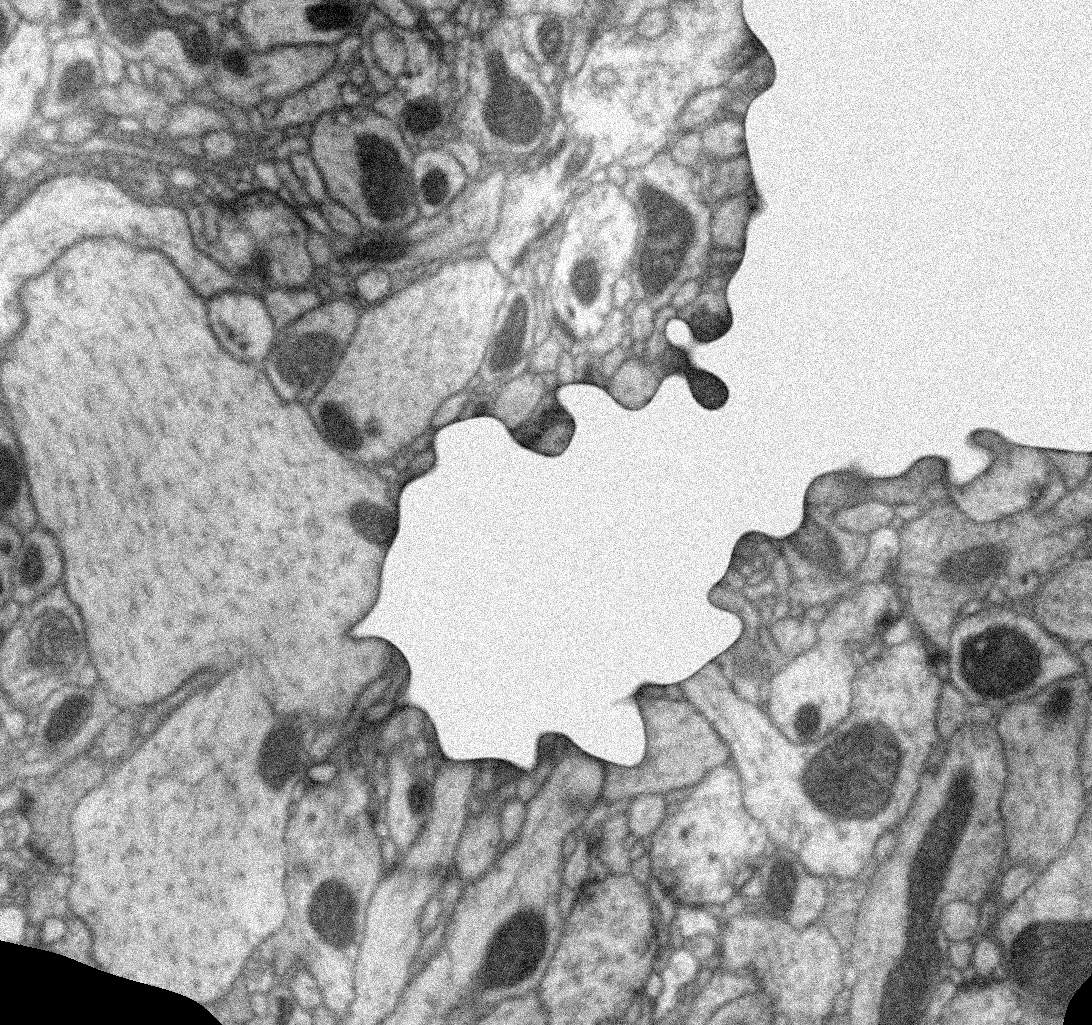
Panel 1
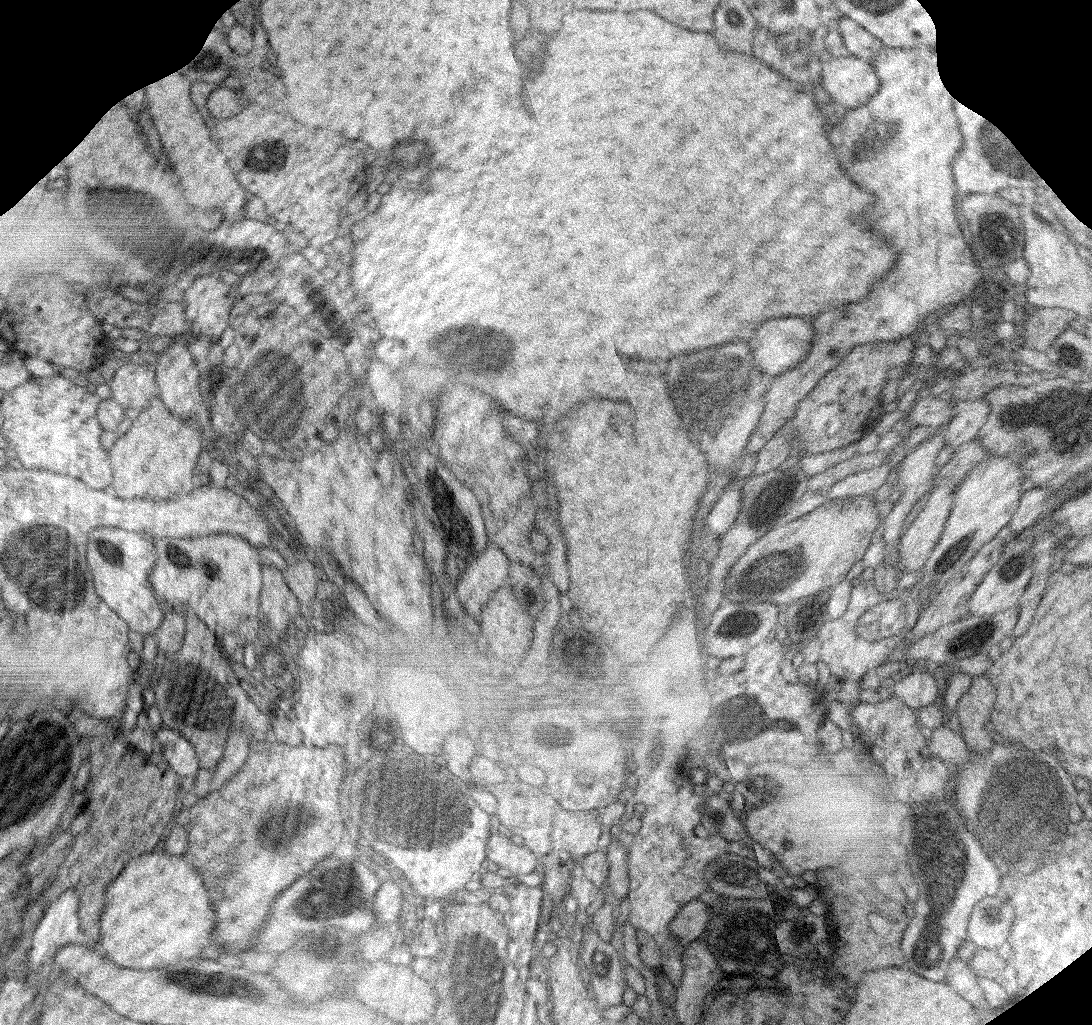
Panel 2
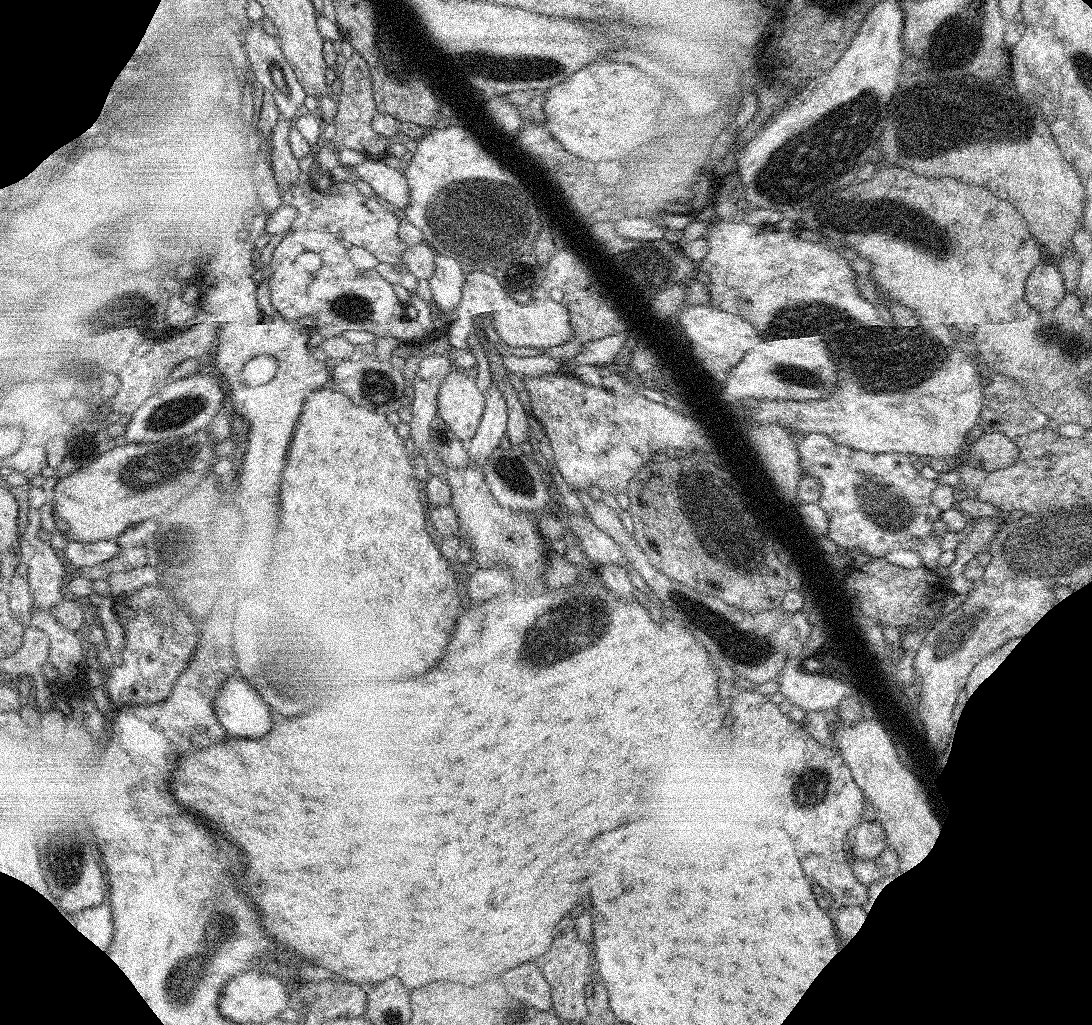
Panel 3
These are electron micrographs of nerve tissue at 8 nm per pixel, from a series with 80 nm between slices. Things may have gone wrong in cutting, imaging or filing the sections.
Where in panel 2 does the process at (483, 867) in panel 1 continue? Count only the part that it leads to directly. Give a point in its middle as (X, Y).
(207, 301)

